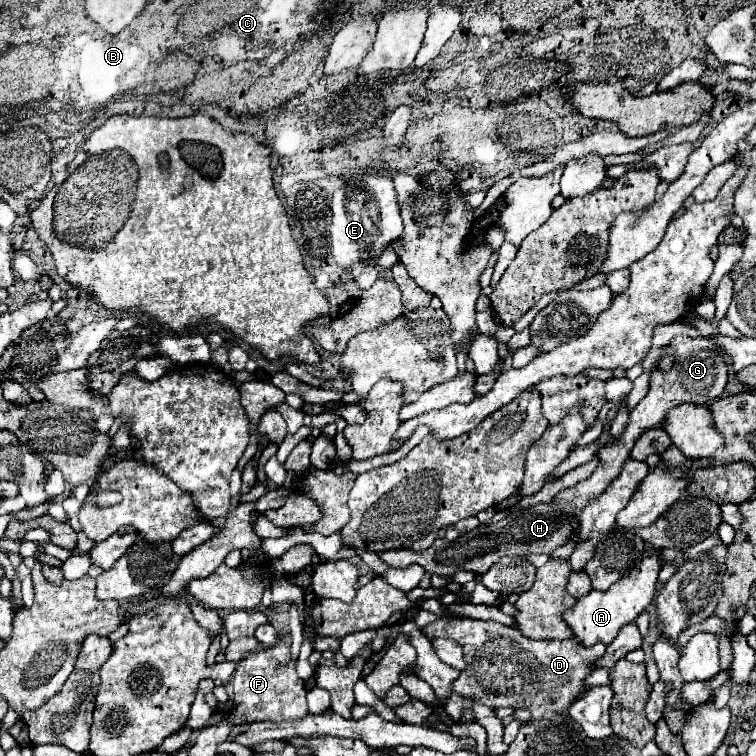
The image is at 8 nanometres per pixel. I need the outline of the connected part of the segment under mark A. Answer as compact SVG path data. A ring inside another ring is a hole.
M644 553L642 563L632 569L632 573L624 573L624 577L620 581L616 581L616 585L612 585L608 591L600 593L600 591L590 591L586 597L582 597L580 601L574 603L574 607L570 607L562 619L564 623L572 629L572 635L584 645L584 647L592 647L594 643L602 641L602 643L610 643L616 633L636 621L636 617L650 605L650 601L654 599L656 593L656 581L658 581L658 571L660 571L662 563L658 557L652 557L648 553Z

